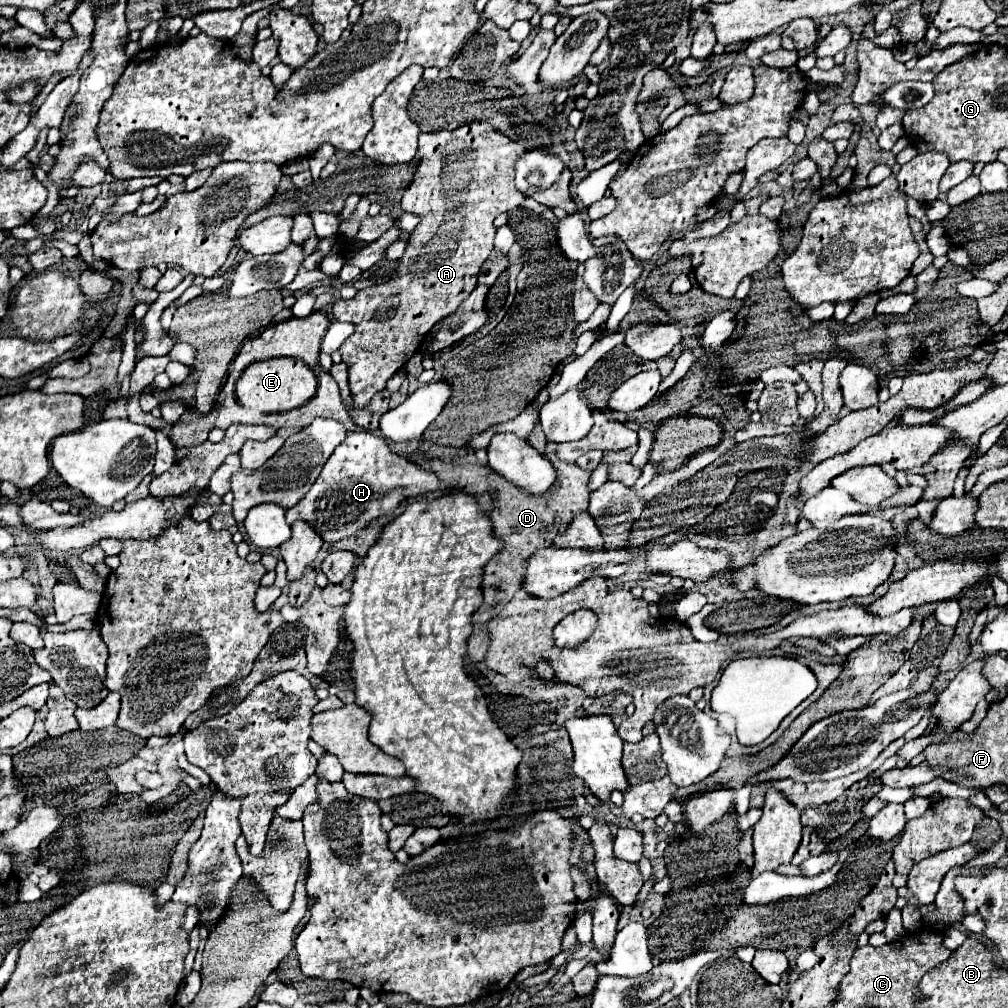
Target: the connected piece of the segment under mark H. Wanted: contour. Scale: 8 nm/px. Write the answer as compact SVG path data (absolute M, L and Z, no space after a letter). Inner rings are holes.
M348 432L344 442L336 446L334 454L324 464L310 494L286 510L286 520L292 524L302 518L322 536L322 540L334 544L346 536L354 536L378 516L390 514L404 498L416 496L424 490L434 490L438 484L440 480L436 474L426 472L416 462L408 462L406 458L394 454L384 438L350 438ZM332 498L334 504L324 504Z

